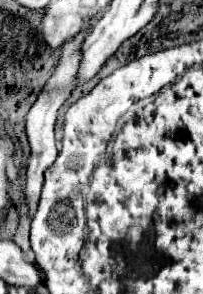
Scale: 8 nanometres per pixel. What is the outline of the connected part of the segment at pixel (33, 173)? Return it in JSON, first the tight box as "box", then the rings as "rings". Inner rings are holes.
{"box":[25,24,93,214],"rings":[[[93,24],[87,30],[81,30],[81,34],[77,34],[75,38],[71,38],[59,56],[59,66],[55,70],[55,74],[49,78],[49,82],[45,84],[43,92],[39,94],[37,102],[31,106],[29,114],[27,114],[27,136],[29,136],[29,144],[31,144],[31,160],[27,166],[27,184],[25,184],[25,196],[27,196],[27,204],[29,204],[29,212],[33,214],[37,202],[39,202],[39,194],[41,194],[41,186],[43,186],[43,172],[55,162],[57,158],[57,146],[55,146],[55,136],[53,136],[53,126],[55,126],[55,118],[59,108],[63,106],[63,102],[69,98],[69,94],[73,92],[73,88],[77,86],[77,76],[79,76],[79,64],[81,64],[81,44],[87,36],[87,32],[93,28]]]}

